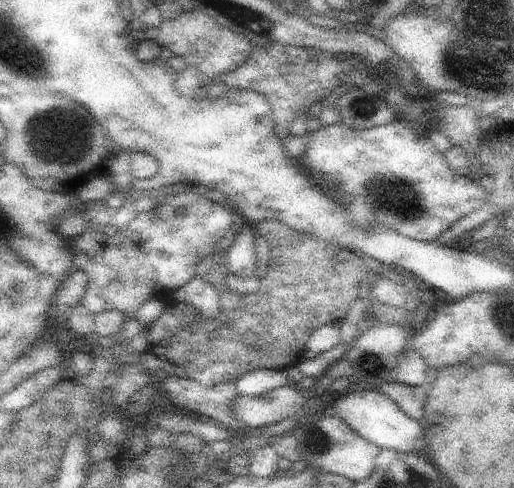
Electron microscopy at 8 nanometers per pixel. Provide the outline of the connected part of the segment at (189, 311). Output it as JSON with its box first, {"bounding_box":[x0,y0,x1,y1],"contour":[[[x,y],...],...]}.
{"bounding_box":[147,222,371,387],"contour":[[[274,222],[274,226],[276,228],[272,228],[274,232],[270,234],[270,242],[271,245],[271,253],[269,259],[269,267],[267,268],[267,273],[261,277],[261,285],[258,289],[258,292],[250,293],[247,295],[243,295],[234,291],[231,291],[226,284],[226,275],[229,270],[227,269],[227,257],[226,254],[220,256],[218,252],[213,252],[206,256],[206,258],[202,259],[202,262],[198,265],[196,275],[204,278],[206,282],[216,286],[218,289],[218,294],[220,294],[220,314],[213,319],[207,319],[202,316],[192,305],[184,304],[184,303],[174,303],[167,302],[166,309],[162,316],[155,320],[152,323],[151,327],[147,331],[149,346],[148,352],[157,355],[160,358],[166,358],[171,363],[179,364],[180,366],[185,366],[185,371],[188,377],[194,379],[196,382],[203,384],[205,387],[213,387],[218,383],[233,383],[239,376],[242,376],[245,372],[256,370],[256,369],[287,369],[290,366],[298,366],[303,358],[303,352],[310,338],[310,335],[321,326],[332,324],[332,323],[343,323],[347,312],[352,308],[354,301],[359,298],[359,286],[360,283],[364,280],[364,278],[371,277],[368,272],[368,266],[366,265],[366,258],[362,260],[360,256],[356,256],[354,252],[350,252],[350,250],[344,250],[344,248],[340,248],[340,246],[336,246],[336,244],[320,244],[320,242],[316,242],[313,238],[309,236],[303,235],[298,231],[295,231],[293,228],[290,228],[287,224],[283,222]]]}

